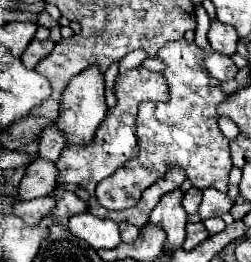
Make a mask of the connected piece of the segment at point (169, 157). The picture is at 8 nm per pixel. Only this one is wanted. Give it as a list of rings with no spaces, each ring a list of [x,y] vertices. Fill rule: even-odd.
[[[176,40],[166,44],[158,56],[166,62],[164,76],[170,84],[170,100],[168,102],[146,102],[138,108],[136,118],[136,136],[140,154],[134,160],[128,160],[122,168],[118,168],[110,178],[102,180],[96,186],[96,196],[102,206],[108,210],[126,210],[132,208],[140,194],[154,184],[154,180],[162,178],[168,166],[182,166],[192,186],[228,190],[228,172],[232,168],[228,140],[218,128],[216,106],[226,100],[226,92],[222,90],[222,82],[212,78],[204,70],[204,52],[186,40]]]

